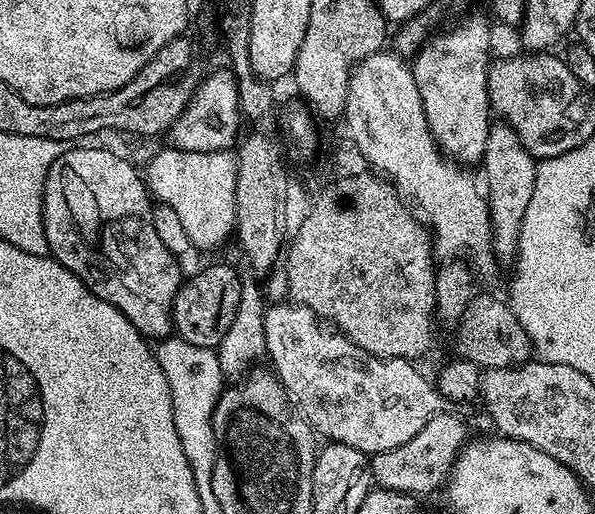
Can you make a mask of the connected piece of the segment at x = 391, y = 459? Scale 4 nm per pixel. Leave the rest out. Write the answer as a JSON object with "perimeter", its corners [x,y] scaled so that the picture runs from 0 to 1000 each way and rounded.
{"perimeter":[[[761,798],[726,809],[716,827],[689,858],[669,872],[630,883],[622,893],[627,938],[645,955],[681,955],[697,967],[711,967],[721,955],[745,946],[756,928],[756,914],[770,883],[787,860],[783,823]]]}

